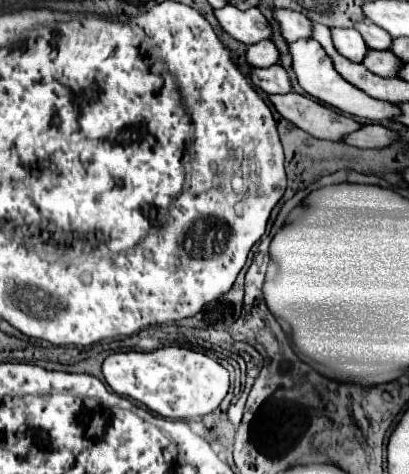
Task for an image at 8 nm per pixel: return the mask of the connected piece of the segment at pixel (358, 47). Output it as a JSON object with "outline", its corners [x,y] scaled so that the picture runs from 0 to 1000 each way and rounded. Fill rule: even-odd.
{"outline":[[[814,59],[814,84],[819,84],[819,101],[829,101],[829,110],[863,127],[863,131],[888,131],[902,97],[892,93],[888,76],[873,63],[839,63],[839,59]]]}

